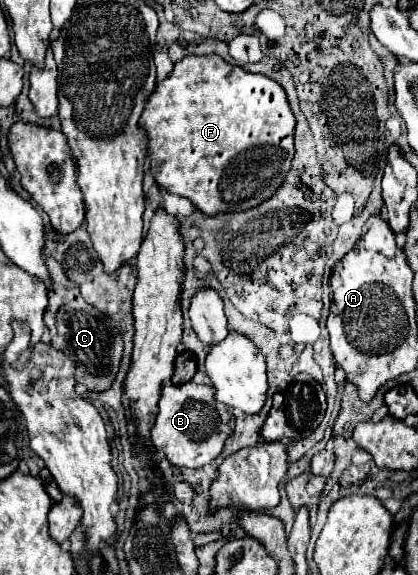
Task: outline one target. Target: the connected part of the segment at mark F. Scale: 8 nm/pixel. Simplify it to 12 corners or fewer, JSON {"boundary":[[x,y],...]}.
{"boundary":[[188,55],[140,125],[158,185],[262,205],[294,159],[280,83]]}

